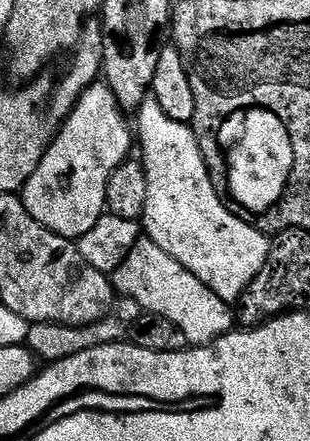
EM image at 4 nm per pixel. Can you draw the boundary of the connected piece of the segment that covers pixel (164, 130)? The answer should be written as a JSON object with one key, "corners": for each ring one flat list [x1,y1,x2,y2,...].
{"corners":[[147,97,137,109,138,127,136,123,136,139,142,142,142,156,140,162,148,177,148,205,144,207,140,223,144,228,145,238,151,239,168,257,180,261,188,273,200,277,216,297,231,305,241,300,243,293,252,285,256,273,264,269,264,261,268,261,271,240,265,239,258,232,255,224,236,217,225,202,216,193,210,180,210,171,206,167,204,157,200,153,198,138,194,136,193,126,172,121,164,109,153,97]]}

